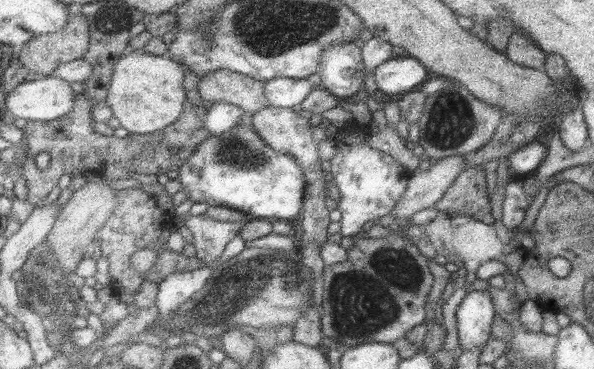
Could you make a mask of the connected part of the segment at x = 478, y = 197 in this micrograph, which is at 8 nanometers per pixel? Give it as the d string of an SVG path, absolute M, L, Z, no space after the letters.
M483 166L466 168L459 173L434 208L441 212L444 218L456 214L469 215L485 224L494 223L487 198Z

